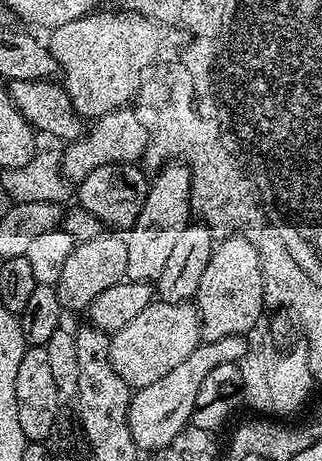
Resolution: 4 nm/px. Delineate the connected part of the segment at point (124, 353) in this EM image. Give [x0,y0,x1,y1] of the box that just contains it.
[109,299,200,390]

